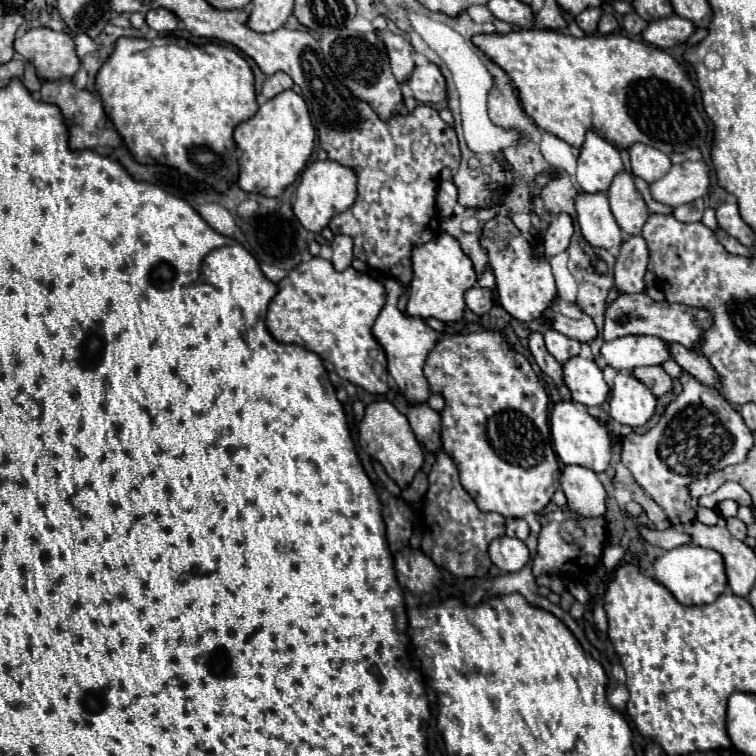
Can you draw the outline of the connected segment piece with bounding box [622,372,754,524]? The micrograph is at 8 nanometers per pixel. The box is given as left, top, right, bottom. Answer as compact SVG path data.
M688 372L680 374L680 384L682 392L668 404L668 408L664 410L654 428L650 428L644 434L632 432L622 440L622 464L632 472L634 480L656 500L656 504L670 516L674 524L690 522L696 518L694 510L686 510L686 498L690 498L688 484L692 482L692 478L702 478L712 470L722 470L726 466L744 462L748 450L754 444L752 432L744 424L740 412L728 400L724 400L716 390L696 382L696 378L692 378Z

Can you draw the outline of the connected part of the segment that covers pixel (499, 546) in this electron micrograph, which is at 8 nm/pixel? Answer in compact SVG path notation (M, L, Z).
M500 536L490 542L490 560L502 572L518 572L528 562L528 548L518 538Z

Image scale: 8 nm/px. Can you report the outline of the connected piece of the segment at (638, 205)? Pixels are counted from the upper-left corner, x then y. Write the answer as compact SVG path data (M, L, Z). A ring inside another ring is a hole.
M628 170L616 174L606 194L610 200L610 210L622 232L628 236L640 234L644 222L648 220L648 210L634 186L634 176Z

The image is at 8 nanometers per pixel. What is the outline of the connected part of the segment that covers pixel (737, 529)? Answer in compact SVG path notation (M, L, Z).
M726 518L726 528L730 530L730 534L738 540L744 540L746 538L746 524L738 518Z

